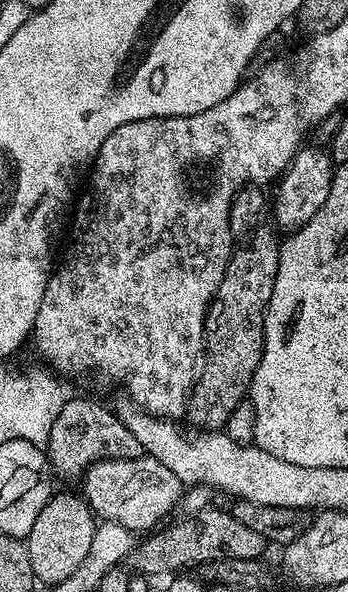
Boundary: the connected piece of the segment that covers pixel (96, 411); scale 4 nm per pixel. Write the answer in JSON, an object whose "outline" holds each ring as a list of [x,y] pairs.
{"outline":[[[75,395],[67,401],[57,419],[53,422],[52,431],[45,444],[47,460],[52,470],[63,477],[82,478],[87,468],[98,461],[109,459],[133,459],[144,456],[141,443],[133,439],[129,427],[121,423],[110,408],[98,405],[87,397]]]}

